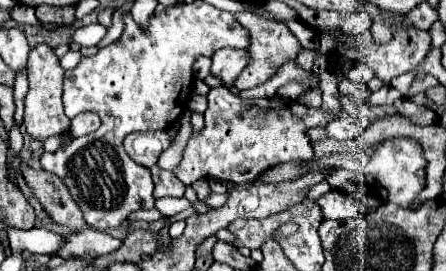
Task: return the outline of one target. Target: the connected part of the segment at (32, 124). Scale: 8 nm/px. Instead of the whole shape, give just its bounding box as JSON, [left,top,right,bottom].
[23,44,71,140]

